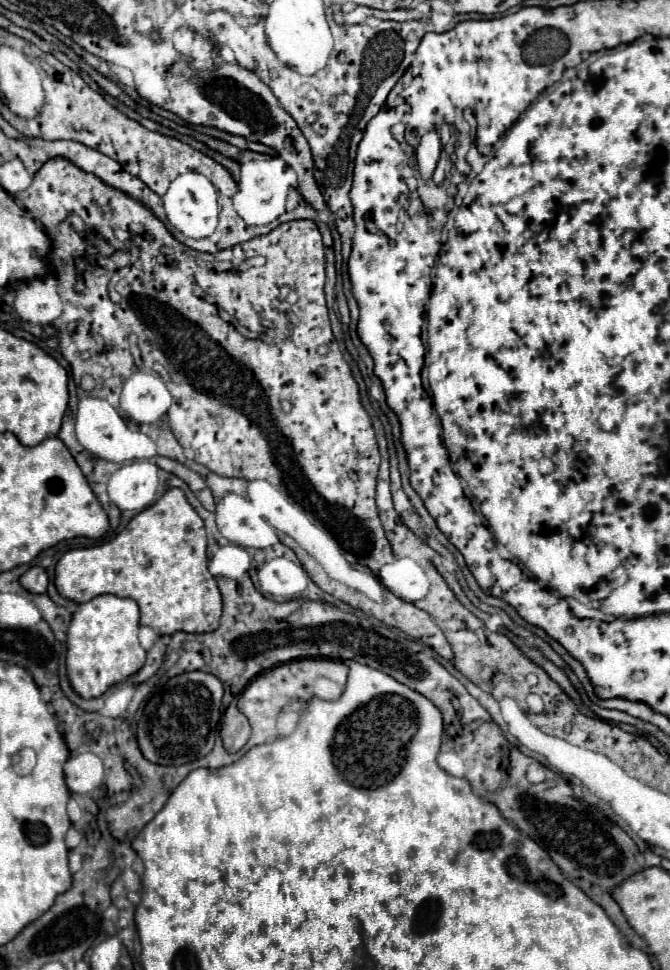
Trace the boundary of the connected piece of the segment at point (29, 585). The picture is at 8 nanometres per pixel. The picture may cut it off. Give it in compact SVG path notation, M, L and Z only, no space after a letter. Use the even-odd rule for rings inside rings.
M32 566L30 570L26 570L20 578L20 584L32 592L32 594L44 594L46 586L48 586L48 574L44 568L40 566Z

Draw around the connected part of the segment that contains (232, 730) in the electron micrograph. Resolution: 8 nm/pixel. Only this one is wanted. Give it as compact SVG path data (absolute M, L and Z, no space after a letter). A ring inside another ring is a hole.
M232 702L224 714L220 736L228 752L238 752L250 738L250 724L246 716L236 708L236 702Z

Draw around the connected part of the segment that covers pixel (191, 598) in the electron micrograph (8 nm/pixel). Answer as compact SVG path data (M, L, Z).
M170 488L156 504L136 514L114 540L100 546L66 552L56 564L56 588L64 598L78 604L102 594L132 598L136 604L140 602L140 624L154 628L160 636L180 630L190 634L212 632L218 628L222 614L222 596L216 586L216 578L208 572L204 522L180 488Z

